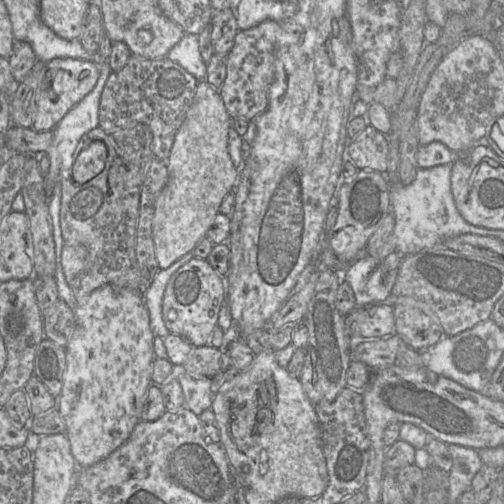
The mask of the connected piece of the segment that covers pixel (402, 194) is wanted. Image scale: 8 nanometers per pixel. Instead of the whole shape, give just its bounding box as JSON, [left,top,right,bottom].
[375,165,495,284]

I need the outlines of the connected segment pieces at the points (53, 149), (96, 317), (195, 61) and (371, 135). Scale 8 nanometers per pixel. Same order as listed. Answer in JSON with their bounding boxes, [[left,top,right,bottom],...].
[[45,54,112,203],[57,285,155,467],[167,33,207,81],[346,124,387,174]]

